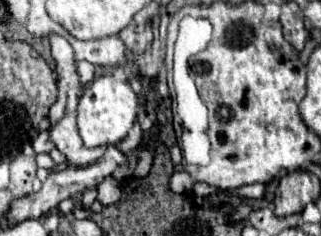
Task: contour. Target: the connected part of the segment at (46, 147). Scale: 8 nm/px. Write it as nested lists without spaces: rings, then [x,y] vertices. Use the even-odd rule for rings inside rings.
[[[42,131],[36,139],[34,139],[34,151],[36,153],[50,153],[54,149],[54,143],[50,141],[50,133]]]

